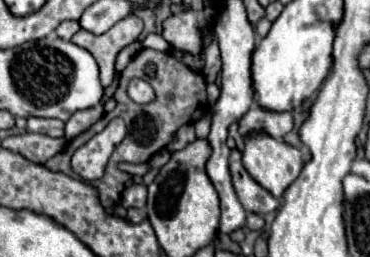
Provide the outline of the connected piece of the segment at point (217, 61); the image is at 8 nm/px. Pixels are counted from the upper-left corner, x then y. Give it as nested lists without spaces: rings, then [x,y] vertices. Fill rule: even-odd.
[[[213,40],[205,50],[205,68],[201,70],[201,74],[205,76],[207,82],[215,82],[219,72],[221,72],[221,56],[219,56],[217,40]]]

